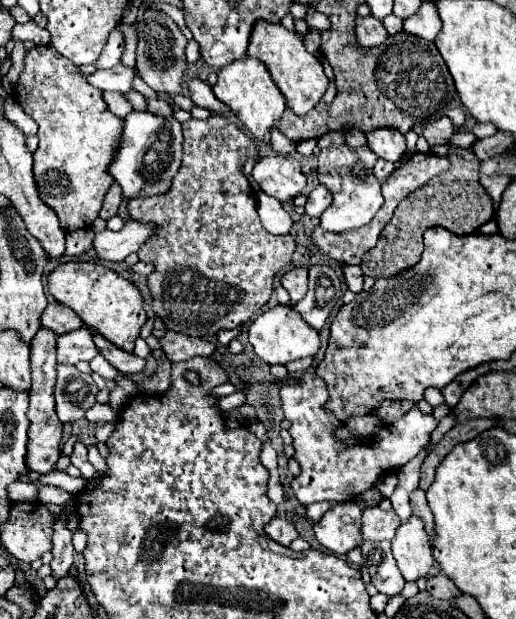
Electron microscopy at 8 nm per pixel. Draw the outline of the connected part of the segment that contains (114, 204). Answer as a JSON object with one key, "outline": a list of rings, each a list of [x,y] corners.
{"outline":[[[111,185],[109,187],[109,191],[107,191],[107,195],[105,195],[105,199],[103,199],[103,207],[101,207],[101,213],[99,213],[99,217],[101,219],[111,219],[111,217],[115,217],[115,213],[117,213],[117,209],[119,209],[119,205],[121,205],[121,193],[119,193],[119,185]]]}

